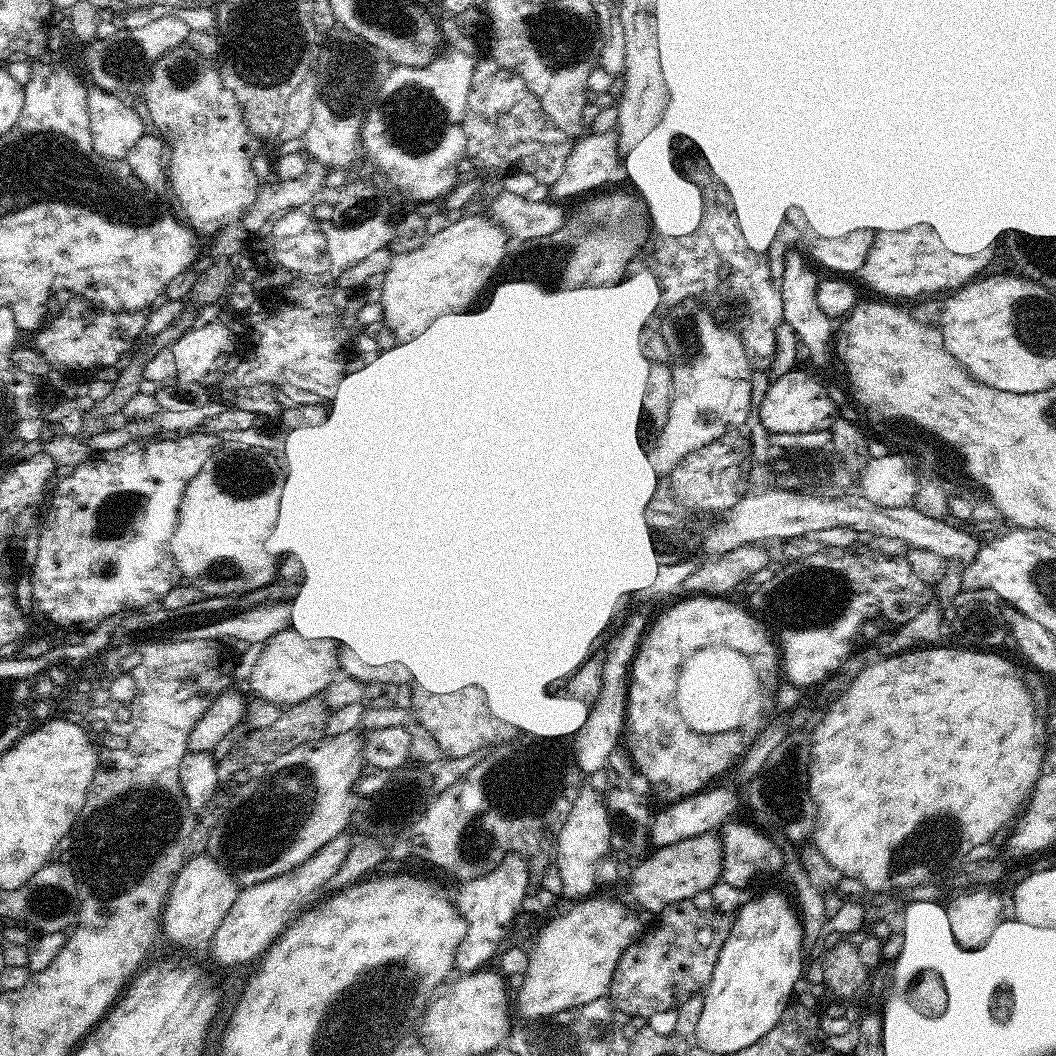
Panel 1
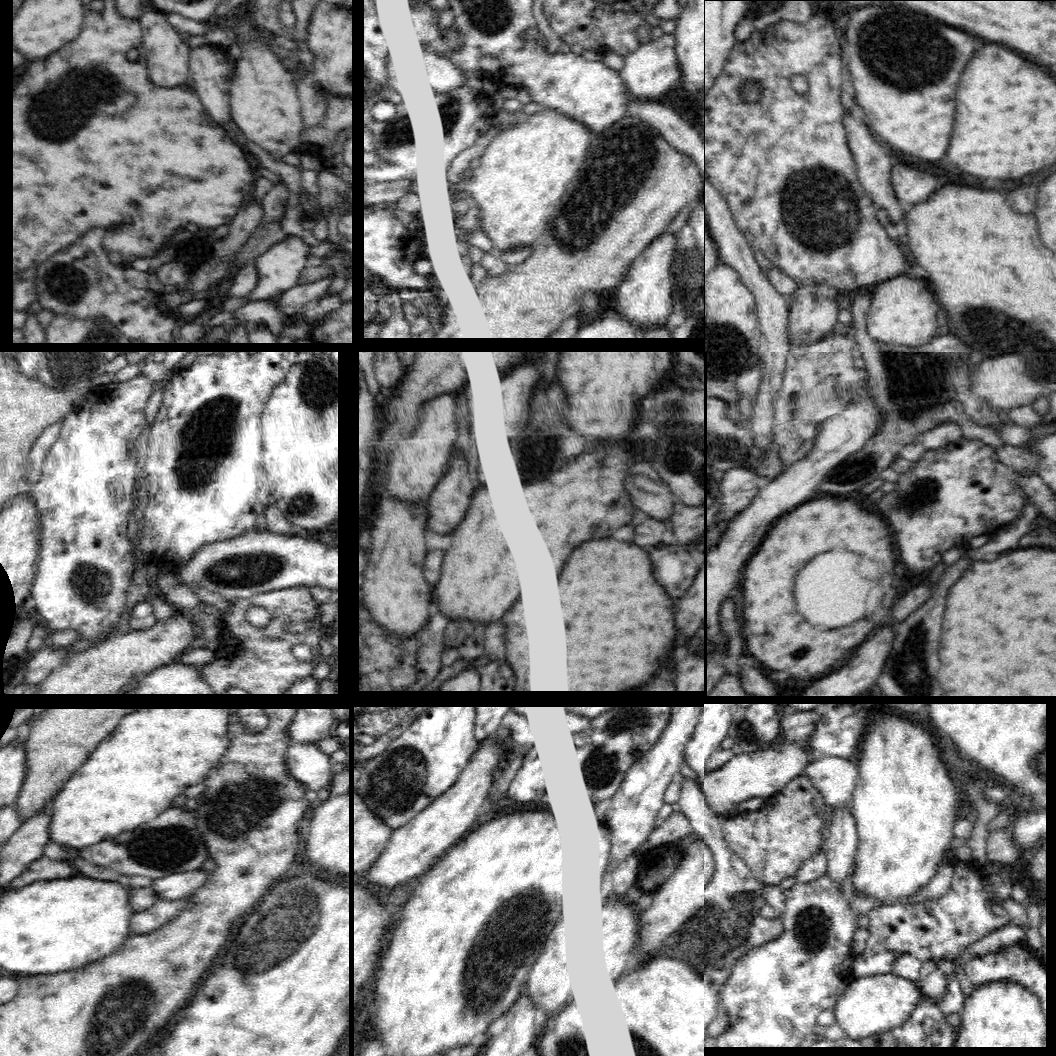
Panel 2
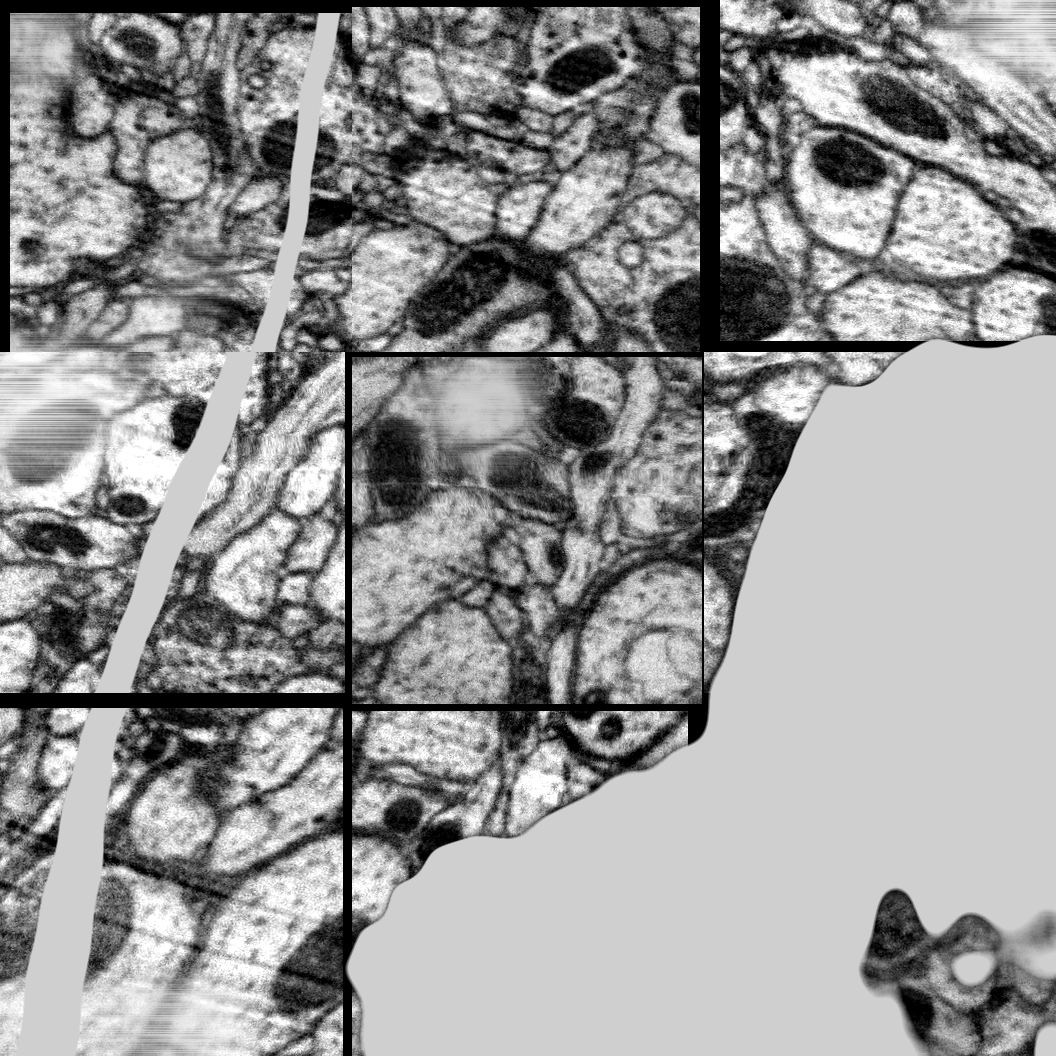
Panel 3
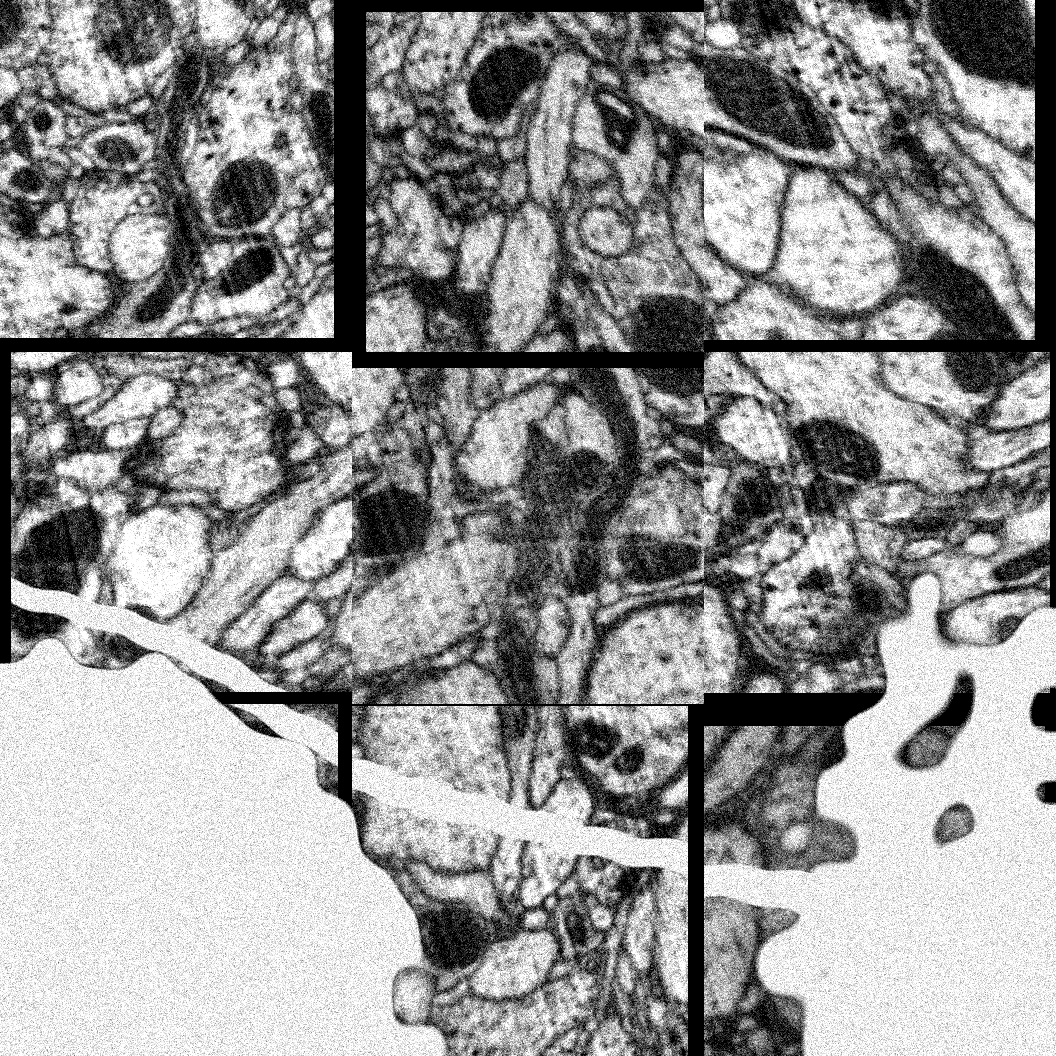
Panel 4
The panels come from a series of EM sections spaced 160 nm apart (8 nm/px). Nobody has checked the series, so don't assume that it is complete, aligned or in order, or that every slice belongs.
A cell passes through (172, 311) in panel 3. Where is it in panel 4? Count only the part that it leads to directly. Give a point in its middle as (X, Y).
(140, 398)

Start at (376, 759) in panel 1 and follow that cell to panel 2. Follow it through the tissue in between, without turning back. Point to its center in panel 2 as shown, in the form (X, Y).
(498, 682)

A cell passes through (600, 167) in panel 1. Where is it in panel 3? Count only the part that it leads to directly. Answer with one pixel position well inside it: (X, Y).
(519, 207)

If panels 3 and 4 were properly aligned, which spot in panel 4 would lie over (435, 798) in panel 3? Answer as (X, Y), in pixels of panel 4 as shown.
(437, 886)

